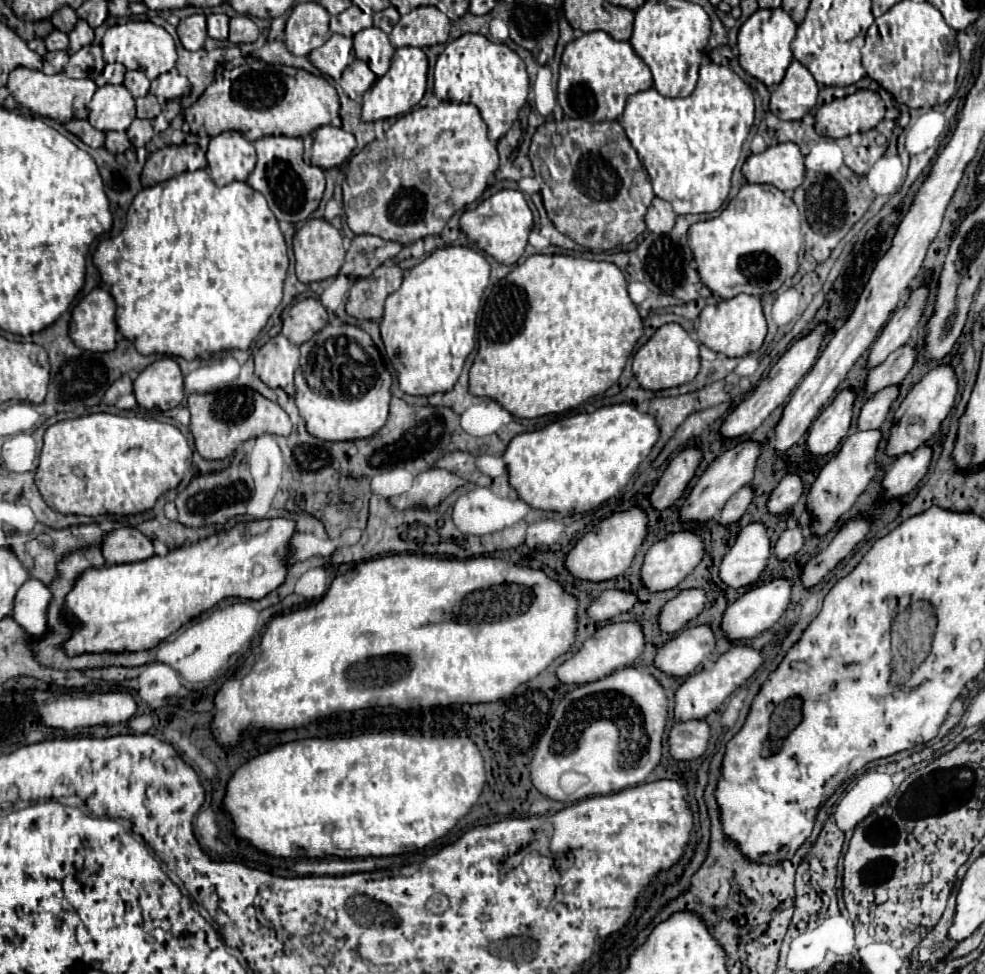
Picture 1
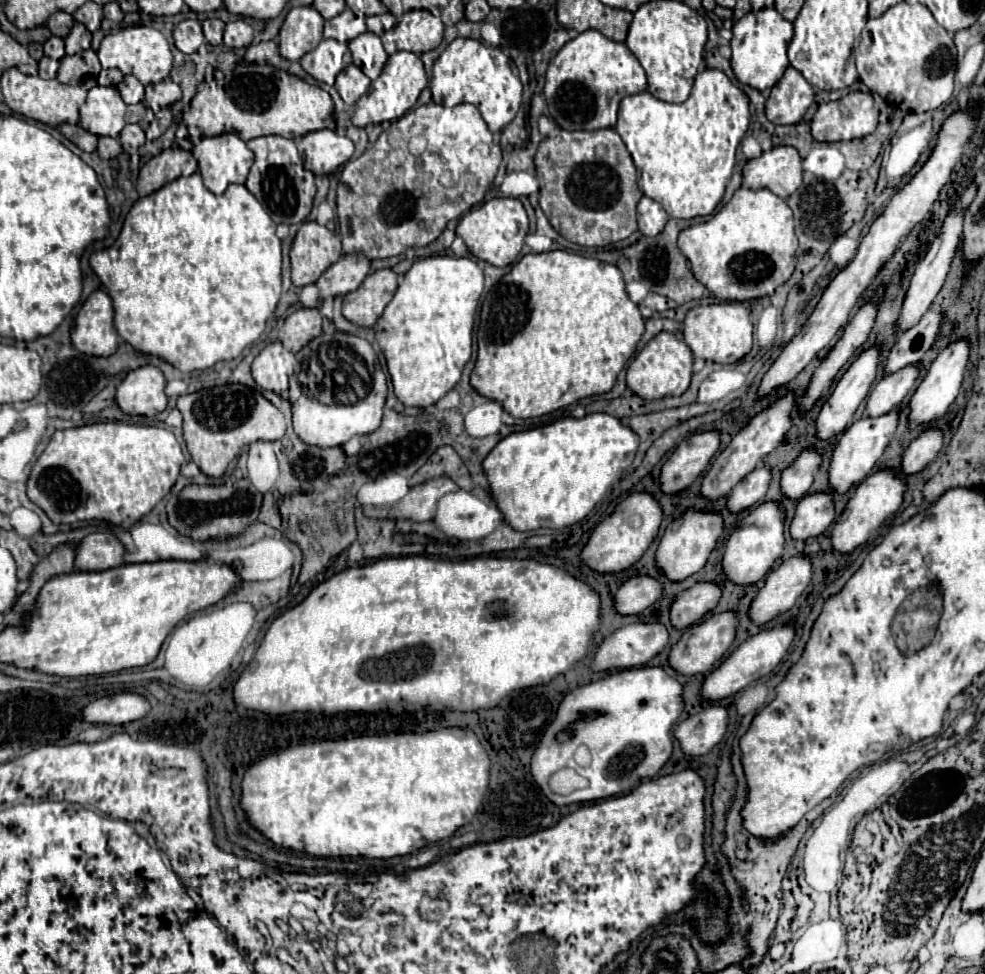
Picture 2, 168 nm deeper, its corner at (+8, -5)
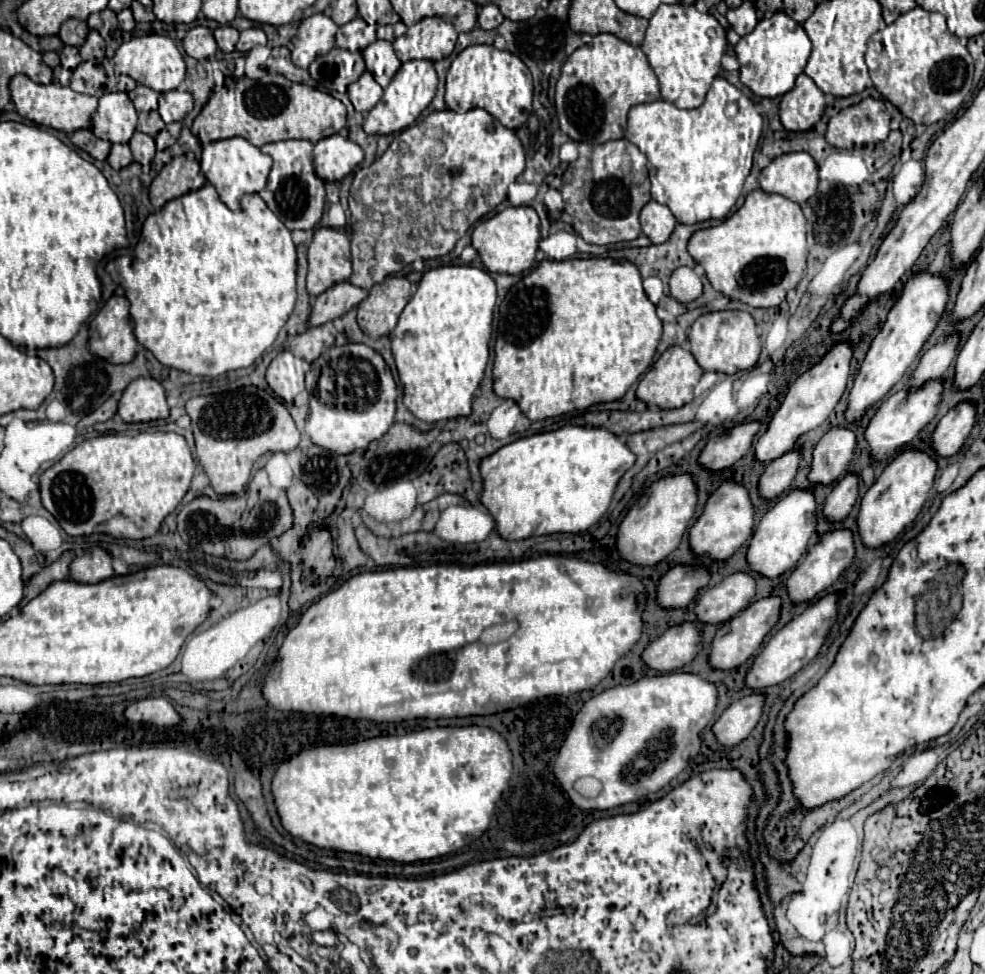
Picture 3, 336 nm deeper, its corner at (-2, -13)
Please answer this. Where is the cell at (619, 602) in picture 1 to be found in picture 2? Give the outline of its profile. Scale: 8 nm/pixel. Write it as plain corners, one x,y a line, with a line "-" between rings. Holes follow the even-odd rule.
635,576
627,580
615,594
619,614
639,614
663,596
663,584
651,576

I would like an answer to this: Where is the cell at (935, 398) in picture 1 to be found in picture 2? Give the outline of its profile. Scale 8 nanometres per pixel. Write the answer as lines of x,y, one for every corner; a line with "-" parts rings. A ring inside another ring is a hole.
961,338
951,342
947,348
943,348
939,352
939,356
933,360
927,376
923,378
923,382
919,384
917,392
911,398
911,424
931,424
935,420
939,420
947,408
951,406
951,402
957,398
959,390
961,390
961,382
963,382
963,374
965,374
965,366
969,362
969,340

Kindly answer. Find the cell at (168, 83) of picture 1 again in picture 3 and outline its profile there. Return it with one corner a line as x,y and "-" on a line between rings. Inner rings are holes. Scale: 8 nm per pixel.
171,90
159,94
159,114
165,124
183,120
187,112
193,110
193,96
185,90

